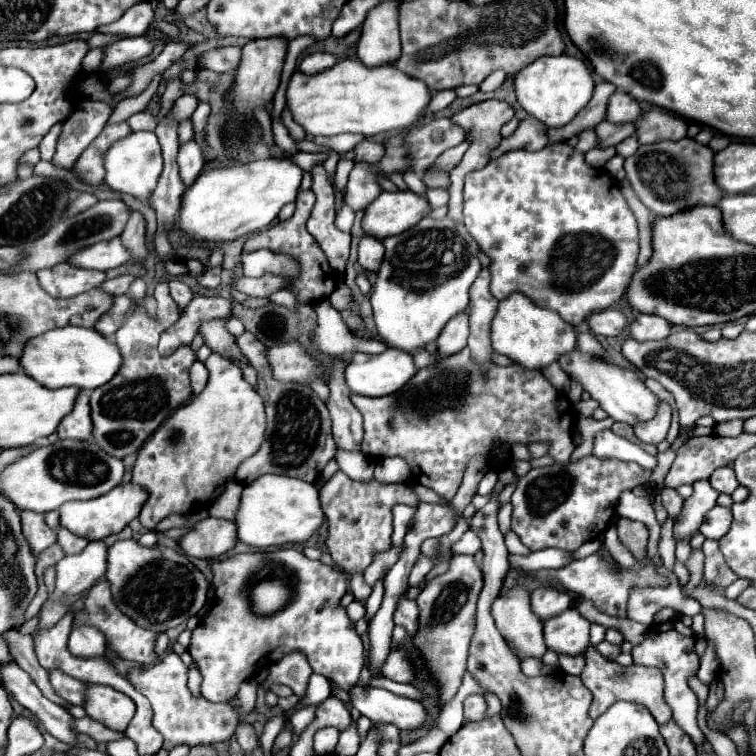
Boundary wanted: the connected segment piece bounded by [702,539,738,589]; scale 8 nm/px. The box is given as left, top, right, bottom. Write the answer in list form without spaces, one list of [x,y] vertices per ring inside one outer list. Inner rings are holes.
[[[706,539],[702,545],[702,551],[706,555],[704,561],[704,583],[712,585],[716,589],[726,589],[730,583],[734,583],[738,577],[730,571],[730,567],[724,563],[724,557],[720,555],[718,541]]]

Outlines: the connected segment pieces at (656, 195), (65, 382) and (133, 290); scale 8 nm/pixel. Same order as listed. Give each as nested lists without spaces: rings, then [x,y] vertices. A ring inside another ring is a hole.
[[[690,137],[680,141],[658,141],[652,145],[640,145],[638,151],[626,159],[626,177],[632,183],[640,201],[656,215],[670,217],[680,211],[688,211],[698,205],[718,205],[722,199],[720,187],[712,179],[714,151],[696,143]],[[706,157],[708,157],[708,181],[706,181]]]
[[[62,327],[46,331],[36,339],[28,341],[24,353],[20,357],[22,369],[34,377],[40,385],[58,389],[58,387],[80,387],[80,389],[96,389],[108,383],[122,365],[122,355],[110,339],[100,335],[96,329],[86,327]]]
[[[136,277],[136,279],[134,279],[134,283],[132,283],[130,289],[128,289],[128,297],[130,297],[130,295],[132,295],[136,301],[144,301],[142,295],[146,295],[146,283],[144,283],[142,277]]]

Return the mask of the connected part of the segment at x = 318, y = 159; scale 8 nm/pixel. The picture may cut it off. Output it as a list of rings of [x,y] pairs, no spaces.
[[[296,153],[296,155],[292,157],[292,161],[294,161],[296,165],[300,165],[304,171],[310,171],[314,165],[324,163],[326,159],[328,159],[328,155],[324,155],[324,153]]]

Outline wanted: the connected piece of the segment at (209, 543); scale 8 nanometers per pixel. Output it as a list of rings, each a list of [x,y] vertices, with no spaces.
[[[206,517],[180,539],[180,547],[188,557],[214,559],[228,553],[236,545],[236,523]]]

